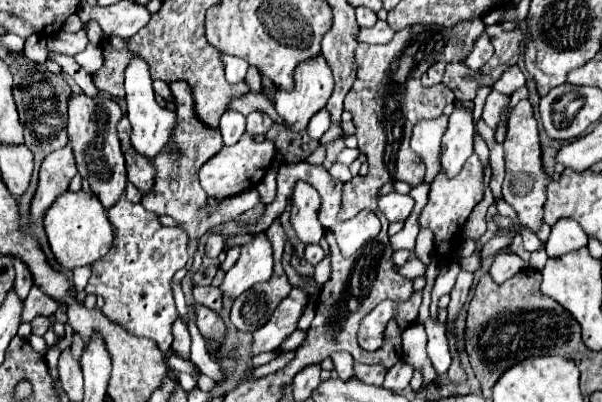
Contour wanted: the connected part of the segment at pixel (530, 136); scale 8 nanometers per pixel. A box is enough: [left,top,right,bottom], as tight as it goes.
[503,100,549,232]

